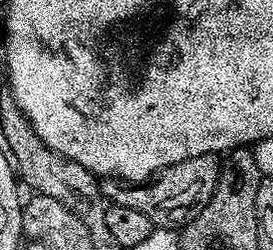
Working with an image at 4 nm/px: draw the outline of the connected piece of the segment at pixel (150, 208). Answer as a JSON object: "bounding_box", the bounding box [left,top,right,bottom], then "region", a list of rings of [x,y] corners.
{"bounding_box":[101,153,221,227],"region":[[[208,153],[171,167],[163,167],[147,181],[140,183],[122,183],[117,179],[101,181],[101,192],[112,204],[131,207],[151,219],[154,227],[181,227],[199,212],[211,199],[219,183],[221,161],[218,154]]]}

